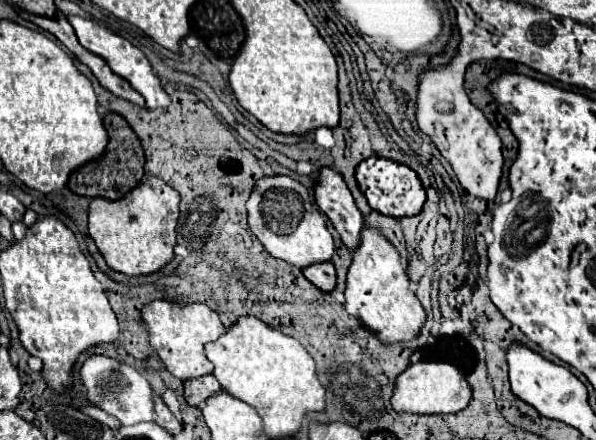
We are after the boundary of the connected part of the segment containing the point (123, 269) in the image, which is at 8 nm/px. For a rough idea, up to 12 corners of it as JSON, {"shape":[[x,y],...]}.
{"shape":[[145,176],[93,198],[89,236],[125,276],[173,260],[179,194]]}

